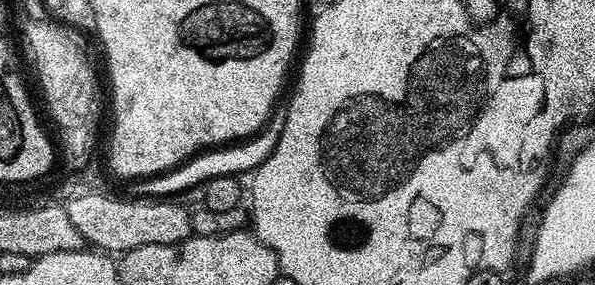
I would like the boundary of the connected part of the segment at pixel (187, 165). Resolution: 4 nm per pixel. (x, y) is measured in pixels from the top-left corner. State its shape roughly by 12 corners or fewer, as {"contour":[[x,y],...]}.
{"contour":[[276,105],[259,133],[208,148],[161,174],[130,193],[159,200],[217,176],[254,172],[285,128]]}

